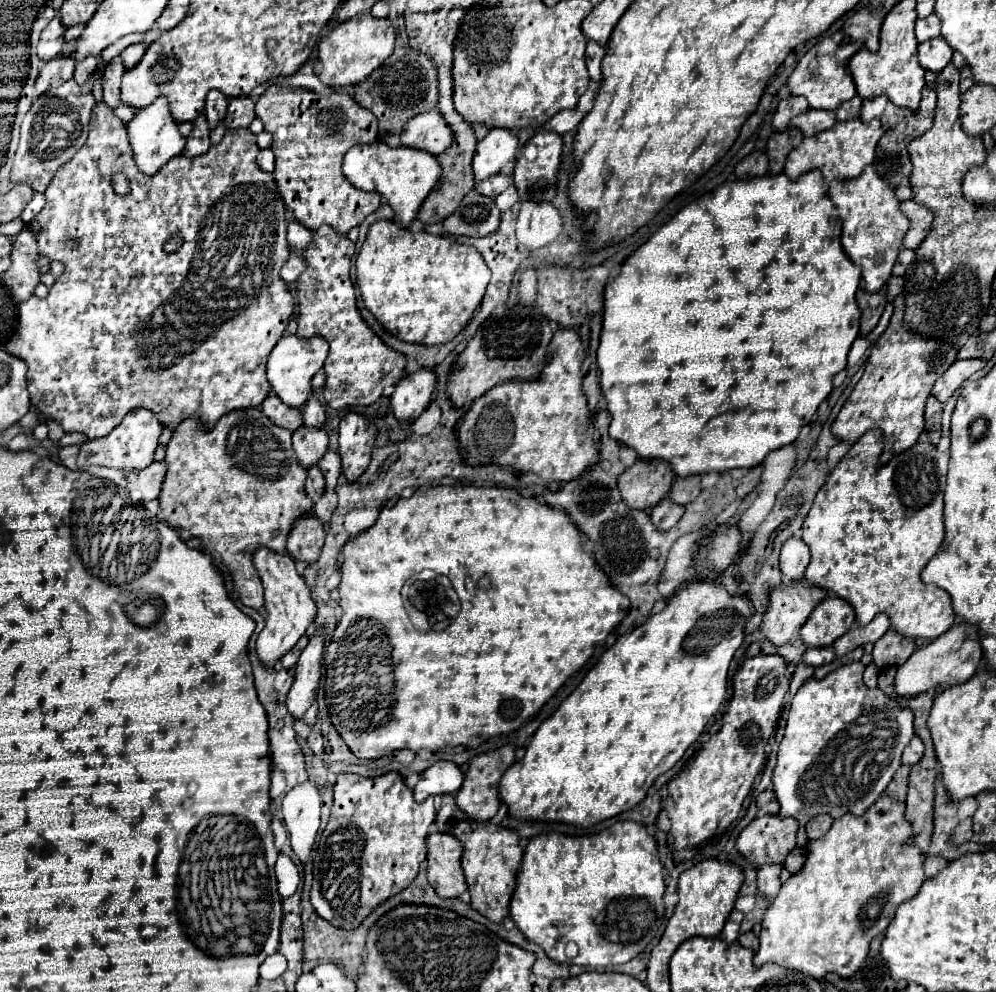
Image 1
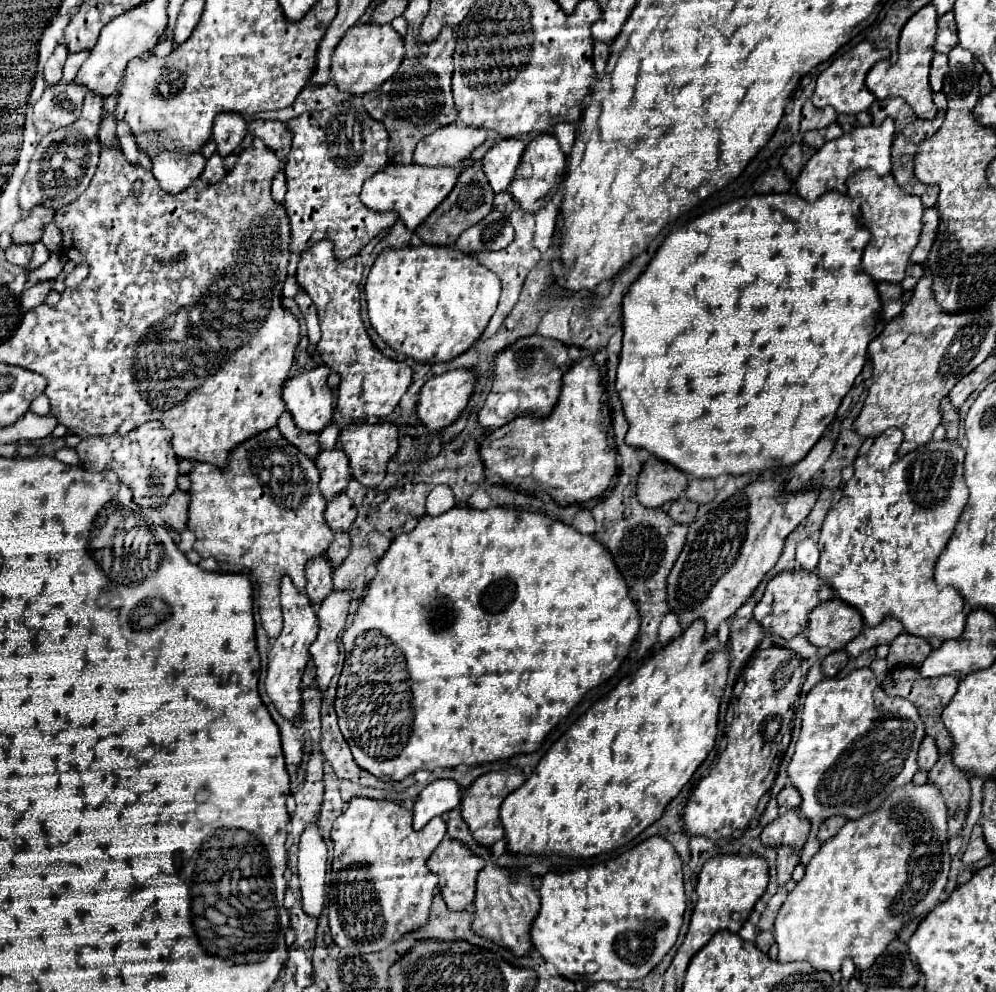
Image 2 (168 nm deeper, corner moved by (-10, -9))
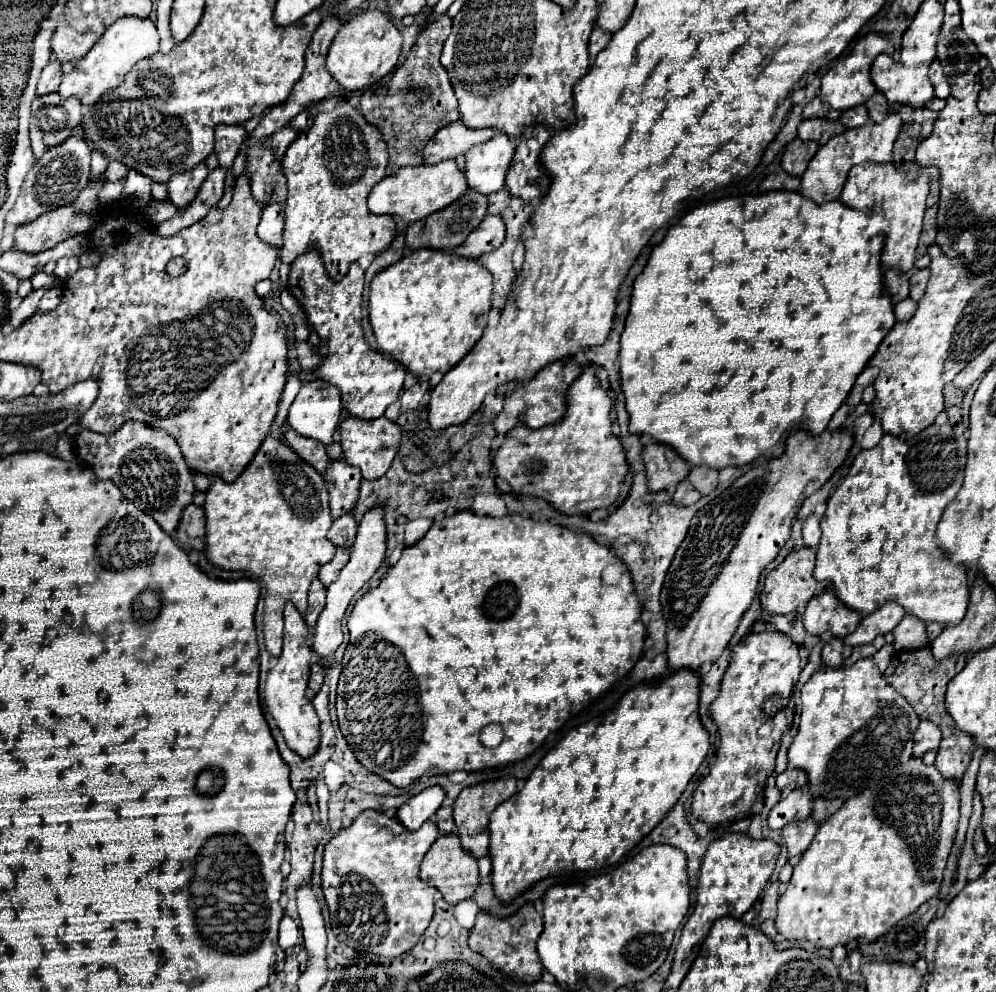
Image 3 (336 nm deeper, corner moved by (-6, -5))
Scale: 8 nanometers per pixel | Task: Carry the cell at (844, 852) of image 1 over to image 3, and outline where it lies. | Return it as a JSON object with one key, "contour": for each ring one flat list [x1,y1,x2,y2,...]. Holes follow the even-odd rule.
{"contour":[[909,759,907,763,903,763,897,769,897,775,887,775,883,781,879,781,875,787,865,789,861,795,849,799,831,819,827,819,825,823,819,825,819,831,815,833,815,839,811,841,809,849,803,853,799,865,793,867,793,877,787,883,785,893,779,899,777,905,777,917,775,917,775,927,779,931,779,935,787,941,809,941,815,947,825,947,825,949,833,949,835,945,847,945,851,941,859,941,859,939,867,939,867,941,877,941,881,935,885,935,897,921,901,921,903,917,911,915,919,905,923,905,925,901,929,901,941,885,943,879,943,871,945,871,945,863,953,845,953,837,957,833,957,821,959,821,959,789,953,781,947,781,941,777,941,773,937,771,935,765,927,767,921,759]]}

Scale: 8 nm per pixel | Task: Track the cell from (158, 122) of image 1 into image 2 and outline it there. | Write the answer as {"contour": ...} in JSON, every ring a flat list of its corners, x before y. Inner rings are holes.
{"contour":[[161,151,159,157,153,159,153,175,159,185,177,195,193,185,205,169,205,157,201,153,185,155,185,153,169,153]]}

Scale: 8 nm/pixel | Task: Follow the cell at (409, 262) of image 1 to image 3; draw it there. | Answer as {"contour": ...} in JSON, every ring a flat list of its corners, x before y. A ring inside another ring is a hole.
{"contour":[[417,249,397,263,375,273,369,285,369,321,383,353,403,363,411,373,429,379,435,371,447,373,481,339,491,311,493,275,477,259,461,259,451,251]]}

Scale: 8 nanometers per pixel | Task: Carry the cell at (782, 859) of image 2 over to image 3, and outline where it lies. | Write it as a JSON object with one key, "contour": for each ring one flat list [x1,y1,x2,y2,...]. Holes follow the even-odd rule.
{"contour":[[805,819,801,823,791,823,783,829,783,843,787,847,789,857,793,855,801,855,809,843,813,841,817,833,817,823,813,819]]}

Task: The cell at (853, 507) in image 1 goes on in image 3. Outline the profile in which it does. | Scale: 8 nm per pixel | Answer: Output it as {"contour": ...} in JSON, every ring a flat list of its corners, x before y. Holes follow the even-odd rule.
{"contour":[[931,425,911,439,885,433,879,445,861,449,841,487,829,497,827,511,821,519,821,541,817,547,817,563,813,577,829,581,835,595,851,609,869,615,885,601,897,601,905,613,923,623,957,625,963,621,969,603,967,573,945,559,935,543,935,529,949,501,955,499,963,483,963,467,967,457,967,439,947,425]]}

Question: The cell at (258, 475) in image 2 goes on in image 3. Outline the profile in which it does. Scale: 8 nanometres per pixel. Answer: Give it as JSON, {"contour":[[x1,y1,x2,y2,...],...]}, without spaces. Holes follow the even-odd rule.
{"contour":[[279,411,271,433,261,443,259,451,245,467,245,471,233,481,221,481,219,477,209,477,211,485,205,491,205,557,219,565,221,569,241,569,257,575,265,587,265,609,263,609,263,637,265,647,271,655,281,653,281,637,283,637,283,605,293,601,295,607,305,613,307,609,307,591,313,577,319,573,319,567,331,561,335,553,335,545,327,539,327,529,331,527,331,511,329,511,329,495,323,483,323,477,307,463,299,459,299,455,279,439,279,427,287,421,287,413]]}

